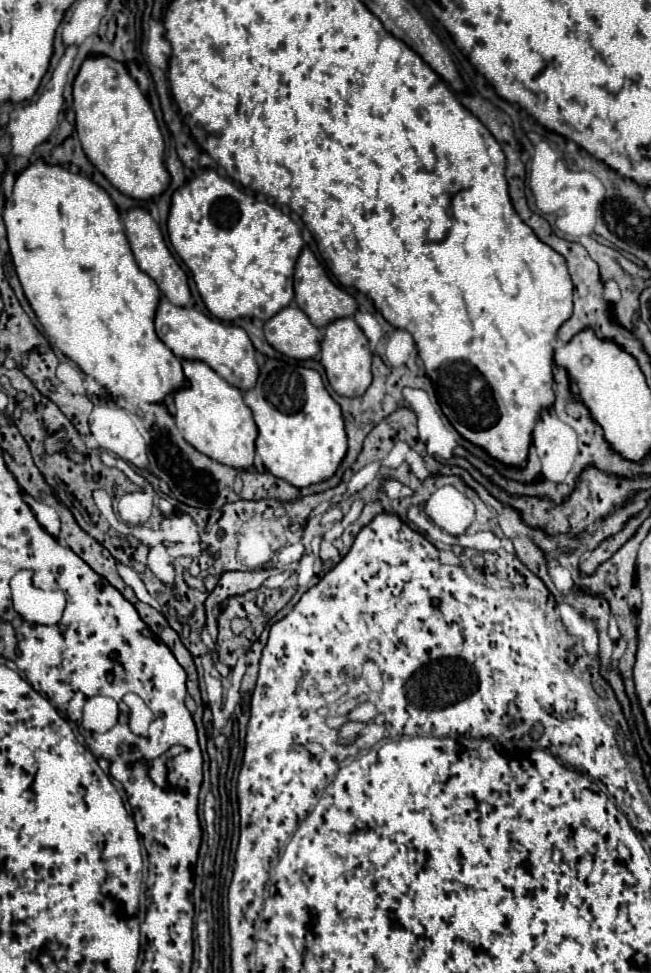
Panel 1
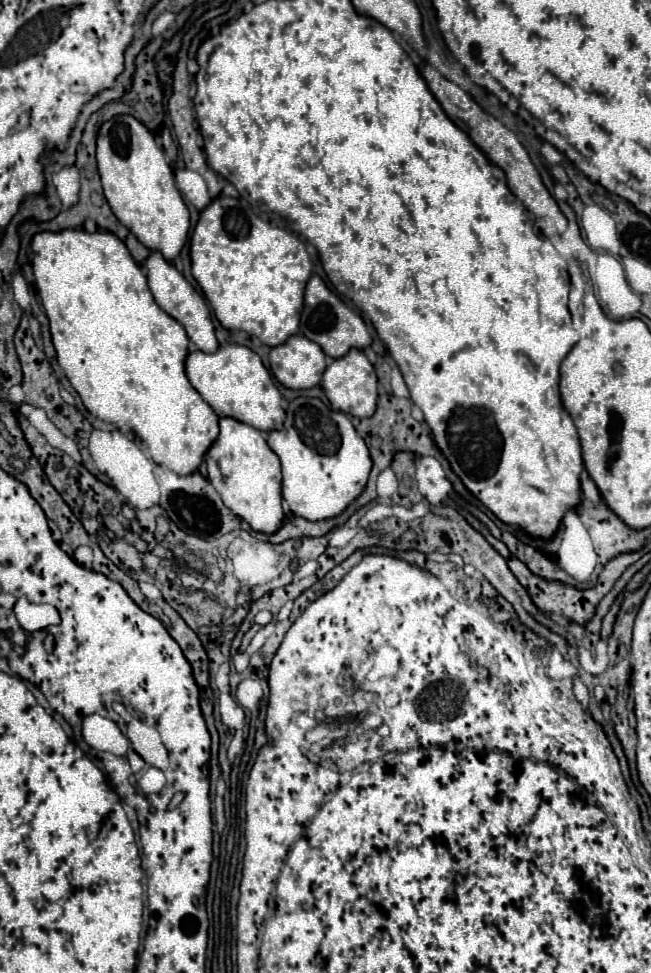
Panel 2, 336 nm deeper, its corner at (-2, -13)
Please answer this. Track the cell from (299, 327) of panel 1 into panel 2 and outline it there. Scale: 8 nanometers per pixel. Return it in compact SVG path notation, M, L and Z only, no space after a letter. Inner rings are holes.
M294 334L284 344L270 350L270 370L286 388L302 390L316 386L324 368L326 354L316 342L304 336Z

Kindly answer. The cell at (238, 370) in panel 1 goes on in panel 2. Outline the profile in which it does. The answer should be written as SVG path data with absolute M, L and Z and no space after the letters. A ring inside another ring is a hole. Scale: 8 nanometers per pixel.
M224 344L212 354L202 350L190 350L186 358L186 376L218 416L232 416L262 432L282 428L282 396L272 376L264 368L260 356L250 348L240 344Z

